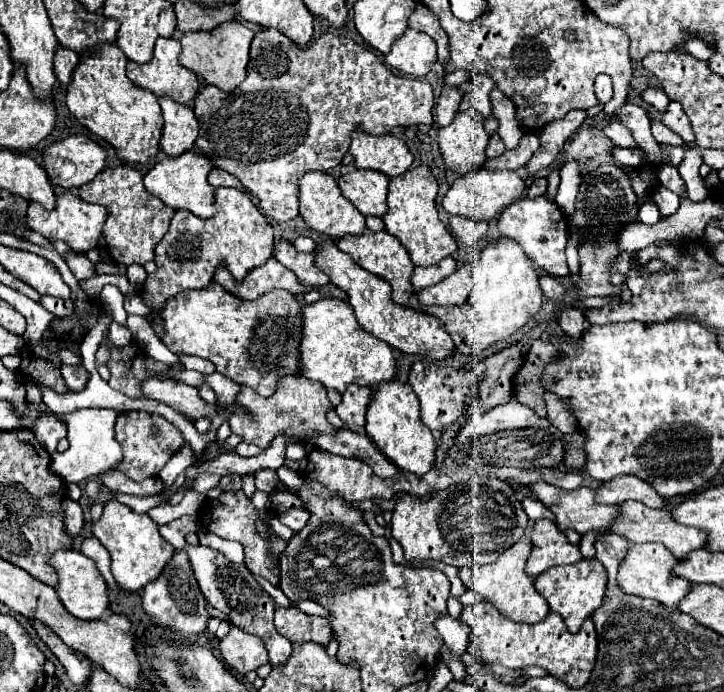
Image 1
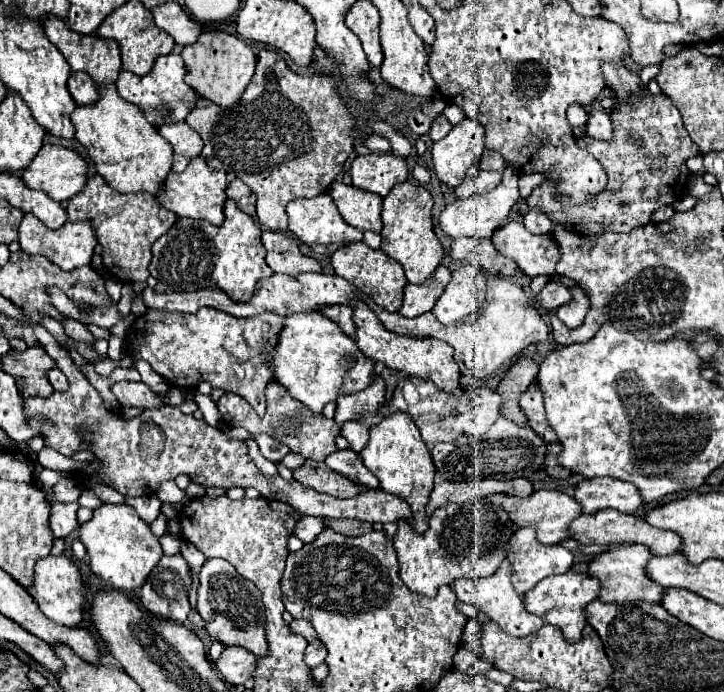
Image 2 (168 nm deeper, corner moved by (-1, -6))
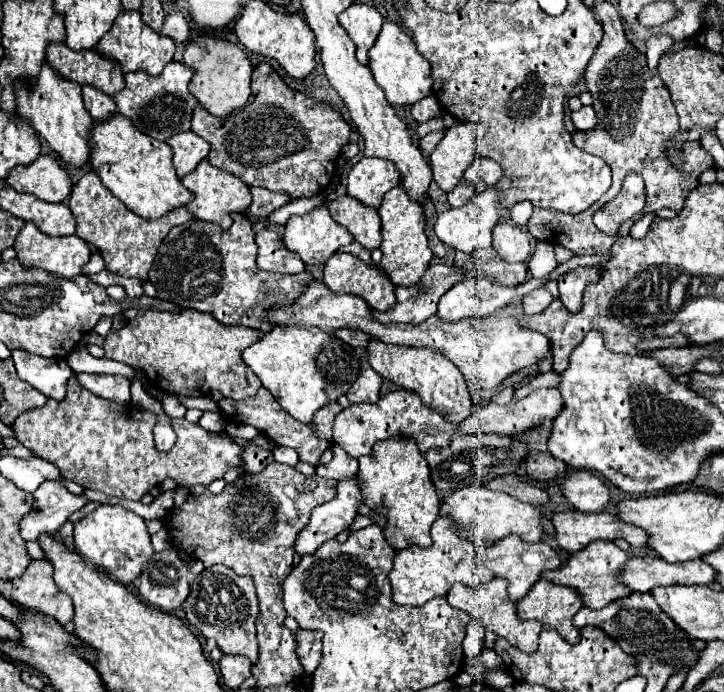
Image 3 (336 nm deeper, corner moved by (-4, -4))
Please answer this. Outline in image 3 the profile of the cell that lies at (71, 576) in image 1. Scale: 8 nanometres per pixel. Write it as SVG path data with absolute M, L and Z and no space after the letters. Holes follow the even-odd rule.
M48 559L32 561L20 579L12 581L12 599L28 609L36 609L44 615L56 617L60 625L66 625L74 617L72 601L66 593L56 589L54 569Z

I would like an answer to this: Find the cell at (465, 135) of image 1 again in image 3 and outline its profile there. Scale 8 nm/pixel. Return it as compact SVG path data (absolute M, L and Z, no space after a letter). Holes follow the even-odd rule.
M458 121L446 129L444 139L430 155L434 181L440 189L452 191L464 177L468 165L476 157L476 133L478 123Z

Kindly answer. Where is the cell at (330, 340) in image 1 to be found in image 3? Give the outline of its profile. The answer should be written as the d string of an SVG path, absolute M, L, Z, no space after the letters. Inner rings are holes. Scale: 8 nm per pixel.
M276 325L270 333L264 333L260 337L260 341L256 341L248 349L244 349L242 359L260 377L262 385L272 391L272 395L280 401L284 411L292 413L292 417L296 417L302 423L310 423L314 413L320 407L336 401L340 395L346 395L348 389L354 385L358 373L360 373L358 351L352 349L348 343L340 341L338 337L328 335L328 333L324 333L322 329L316 329L316 327L302 329L302 327L296 327L296 325Z

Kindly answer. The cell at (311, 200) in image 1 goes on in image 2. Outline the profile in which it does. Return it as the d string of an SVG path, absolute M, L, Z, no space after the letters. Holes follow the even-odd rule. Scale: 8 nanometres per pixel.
M329 193L313 199L299 199L289 203L289 231L305 245L327 243L357 243L363 241L363 231L349 227L333 207Z

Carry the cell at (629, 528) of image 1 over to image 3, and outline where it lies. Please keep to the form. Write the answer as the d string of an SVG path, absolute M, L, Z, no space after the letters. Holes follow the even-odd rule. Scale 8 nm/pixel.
M566 511L554 515L552 525L556 529L558 545L568 553L576 553L598 539L624 539L632 547L648 547L648 533L644 529L624 523L612 513Z

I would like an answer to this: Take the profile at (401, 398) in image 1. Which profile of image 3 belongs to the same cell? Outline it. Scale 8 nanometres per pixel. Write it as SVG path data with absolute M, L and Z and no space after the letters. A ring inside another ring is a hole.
M398 433L390 439L378 441L372 449L372 457L360 457L360 481L364 489L364 505L376 509L380 503L388 507L388 525L384 537L394 549L404 549L412 543L430 545L430 527L440 515L440 497L430 479L430 469L420 453L416 441L400 437Z

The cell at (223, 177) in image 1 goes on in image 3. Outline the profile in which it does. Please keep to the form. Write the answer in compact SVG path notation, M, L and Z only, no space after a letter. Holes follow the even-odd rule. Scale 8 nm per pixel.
M250 187L250 193L252 193L252 203L246 209L246 215L252 219L266 219L274 209L288 203L286 193L272 193L264 187Z

